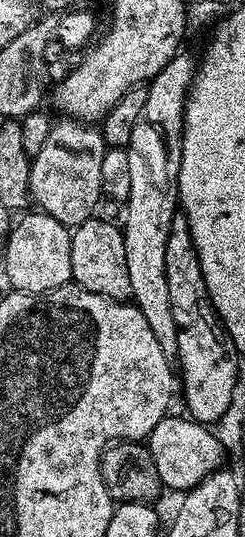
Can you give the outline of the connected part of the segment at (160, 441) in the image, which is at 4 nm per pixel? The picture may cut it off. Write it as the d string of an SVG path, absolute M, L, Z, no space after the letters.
M167 413L162 418L160 425L152 429L146 444L152 453L163 486L167 490L174 489L177 493L185 493L206 478L210 472L219 470L223 466L223 459L226 459L226 452L219 436L214 436L210 432L213 430L207 424L197 423L185 414L174 414Z

